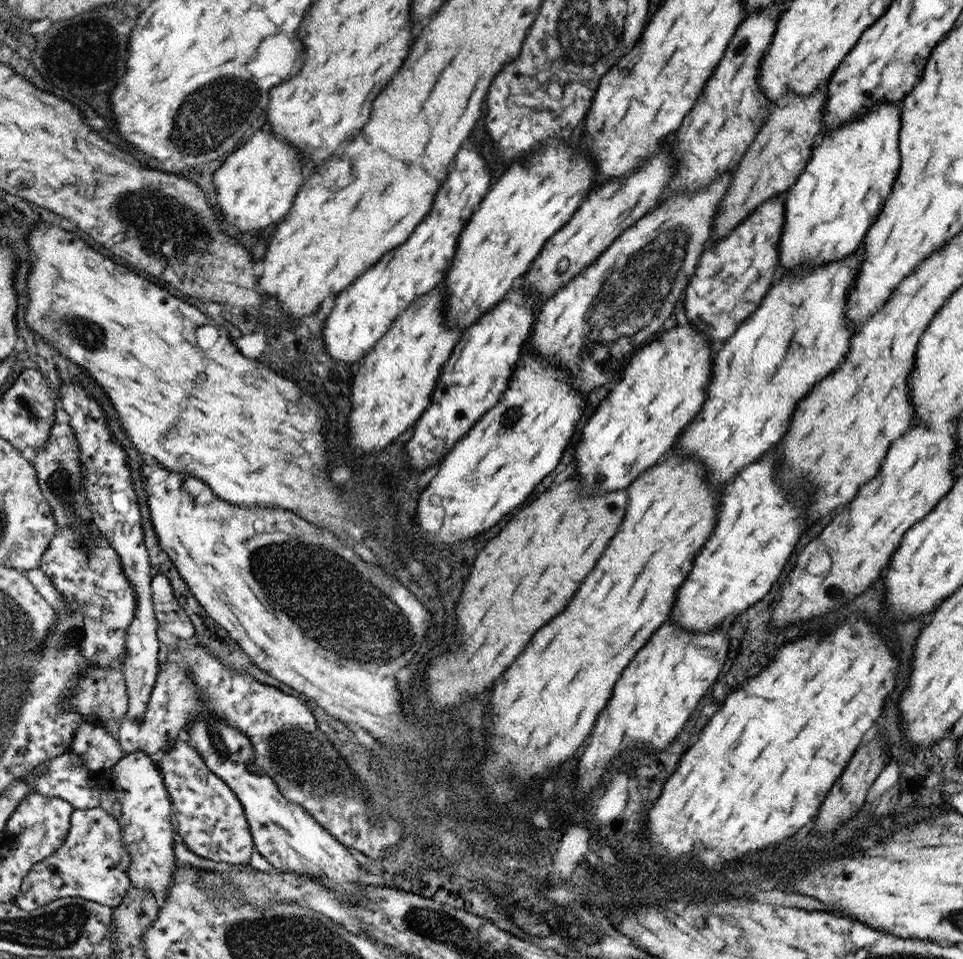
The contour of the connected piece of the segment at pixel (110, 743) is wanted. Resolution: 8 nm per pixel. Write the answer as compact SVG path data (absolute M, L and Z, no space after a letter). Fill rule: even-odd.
M84 722L77 728L69 752L78 754L85 768L96 771L114 766L125 756L118 737L108 735L104 726L92 722Z

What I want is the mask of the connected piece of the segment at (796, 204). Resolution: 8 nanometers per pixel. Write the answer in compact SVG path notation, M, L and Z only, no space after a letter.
M880 103L870 107L870 111L858 115L856 119L852 121L846 121L842 125L832 129L831 134L826 134L820 137L817 144L813 147L811 152L810 160L804 168L803 174L800 175L796 182L789 188L787 198L784 200L784 206L787 208L786 220L782 232L782 238L780 238L780 244L778 244L778 255L780 255L780 264L777 279L781 277L786 271L792 273L792 269L796 269L798 265L804 265L804 267L816 267L816 265L822 265L822 263L830 263L830 261L836 261L854 253L859 250L865 239L866 232L878 216L882 212L882 206L886 202L887 196L890 196L892 188L894 188L894 180L898 176L900 169L900 151L899 151L899 140L900 140L900 128L902 128L902 114L901 103Z

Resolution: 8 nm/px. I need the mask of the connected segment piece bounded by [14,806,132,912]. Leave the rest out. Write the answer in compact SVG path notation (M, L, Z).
M99 806L75 809L65 844L52 857L33 867L24 879L15 904L30 912L59 898L78 897L112 908L120 906L129 892L129 867L132 864L124 838L121 822L106 809Z

